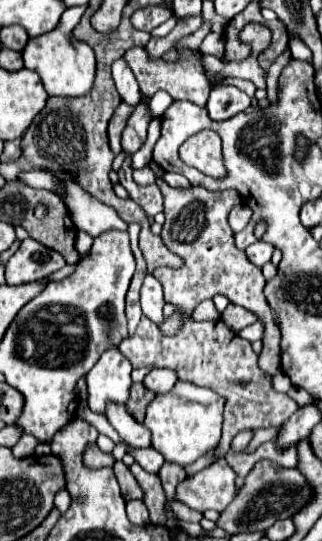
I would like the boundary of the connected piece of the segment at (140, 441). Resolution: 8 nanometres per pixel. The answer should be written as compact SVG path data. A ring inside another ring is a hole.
M109 402L109 406L105 408L105 416L109 420L109 424L117 430L117 434L131 446L135 448L147 448L151 446L149 438L151 438L151 432L139 424L127 410L123 404L117 404L117 402Z

